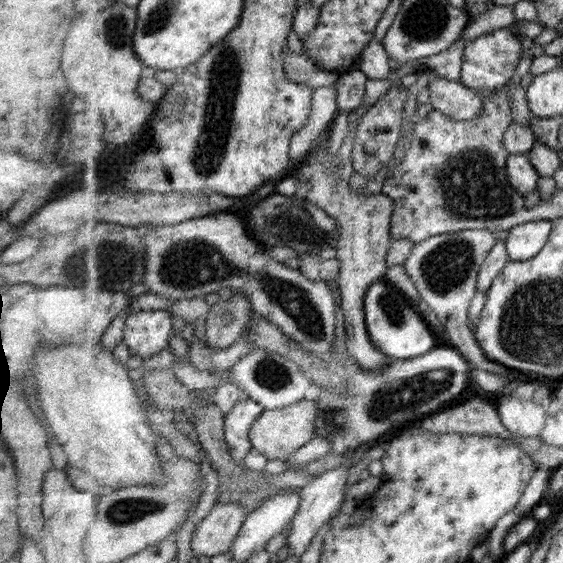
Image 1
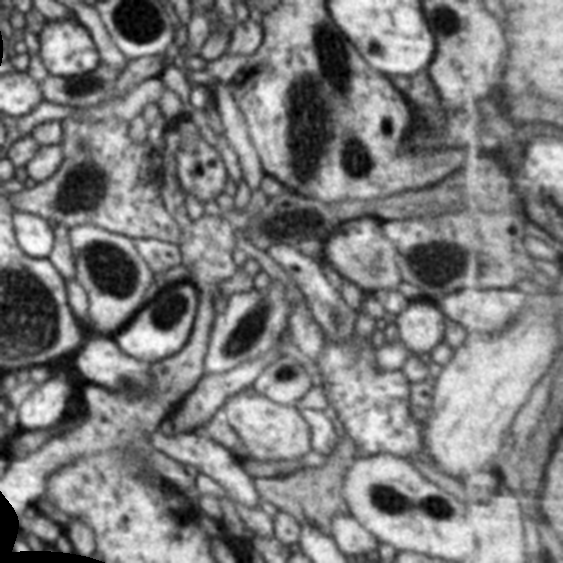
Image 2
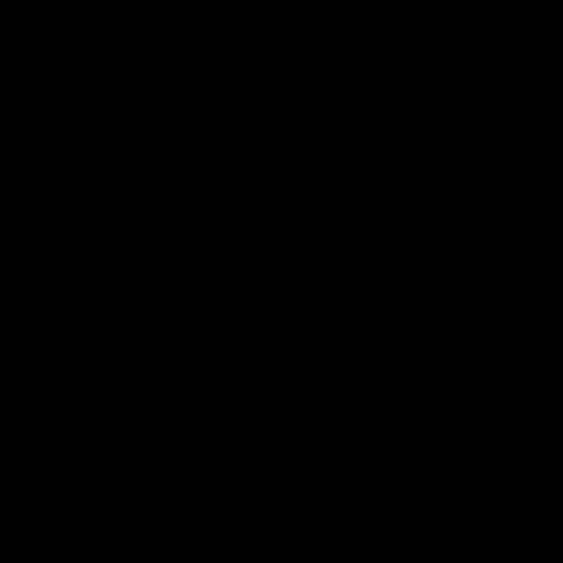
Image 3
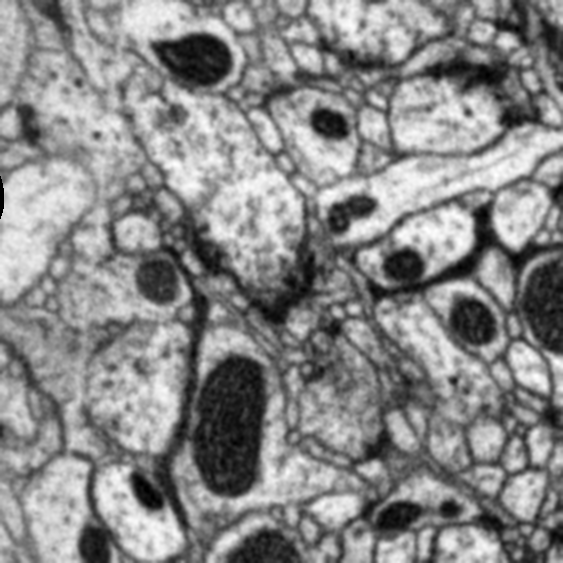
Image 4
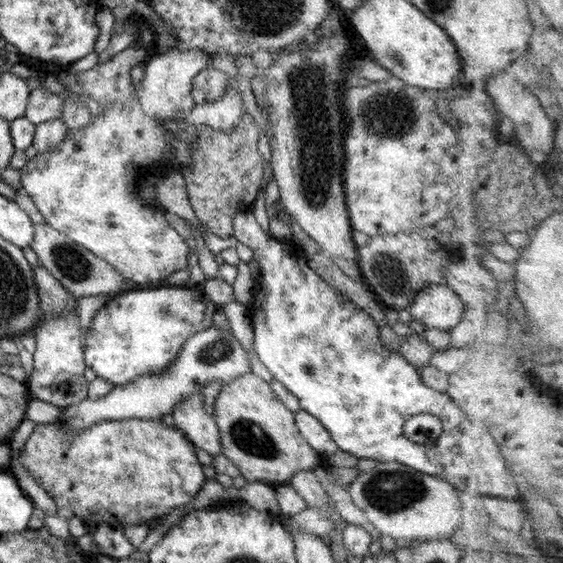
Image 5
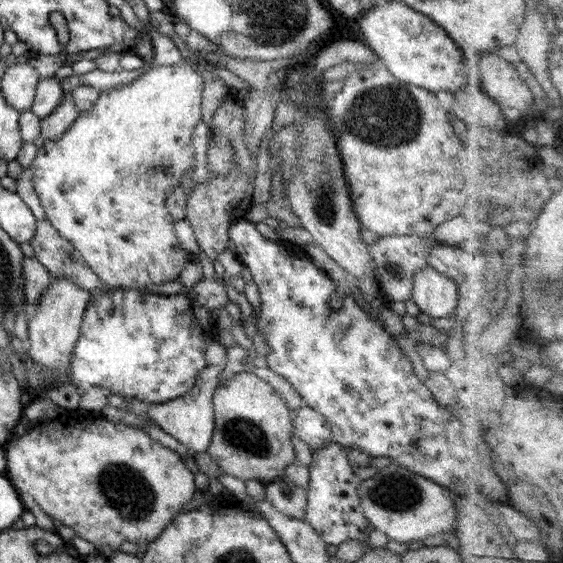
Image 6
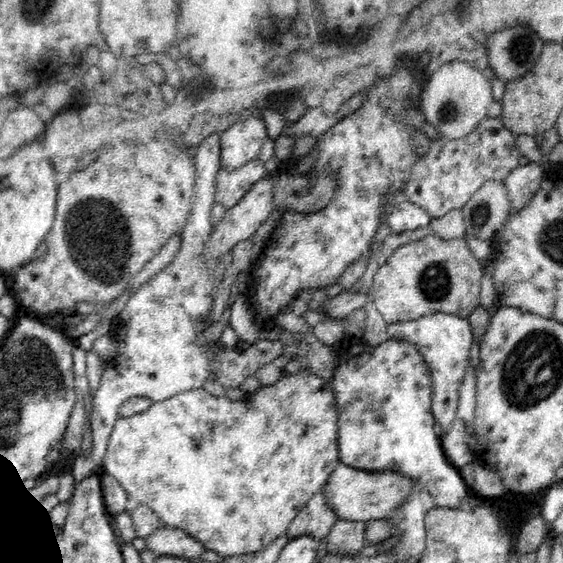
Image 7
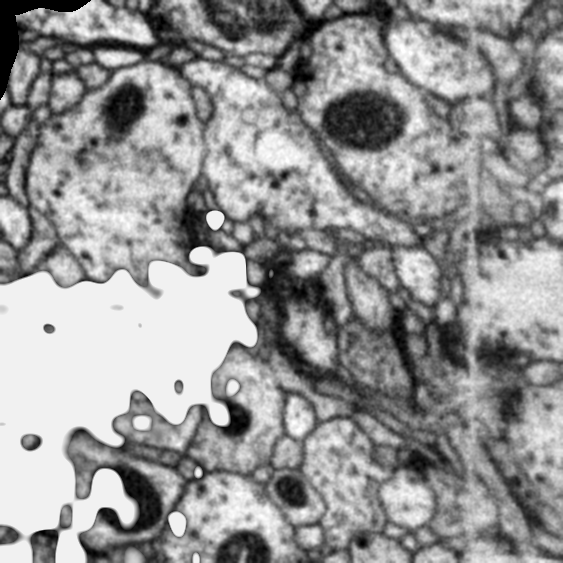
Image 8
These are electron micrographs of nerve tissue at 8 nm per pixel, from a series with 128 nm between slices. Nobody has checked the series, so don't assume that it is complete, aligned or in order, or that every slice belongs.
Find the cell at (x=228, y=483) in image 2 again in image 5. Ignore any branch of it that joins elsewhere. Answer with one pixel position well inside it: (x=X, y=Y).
(x=191, y=419)

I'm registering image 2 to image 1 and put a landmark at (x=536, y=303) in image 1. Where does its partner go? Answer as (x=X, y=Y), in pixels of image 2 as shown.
(x=26, y=303)

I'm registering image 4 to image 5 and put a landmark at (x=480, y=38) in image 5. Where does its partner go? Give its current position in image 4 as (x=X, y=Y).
(x=61, y=505)

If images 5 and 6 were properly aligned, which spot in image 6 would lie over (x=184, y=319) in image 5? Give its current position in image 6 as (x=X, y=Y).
(x=184, y=327)

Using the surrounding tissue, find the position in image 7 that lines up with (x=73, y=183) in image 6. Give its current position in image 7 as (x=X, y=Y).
(x=247, y=509)

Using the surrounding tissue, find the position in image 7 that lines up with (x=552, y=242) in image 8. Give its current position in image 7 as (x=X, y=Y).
(x=166, y=34)

